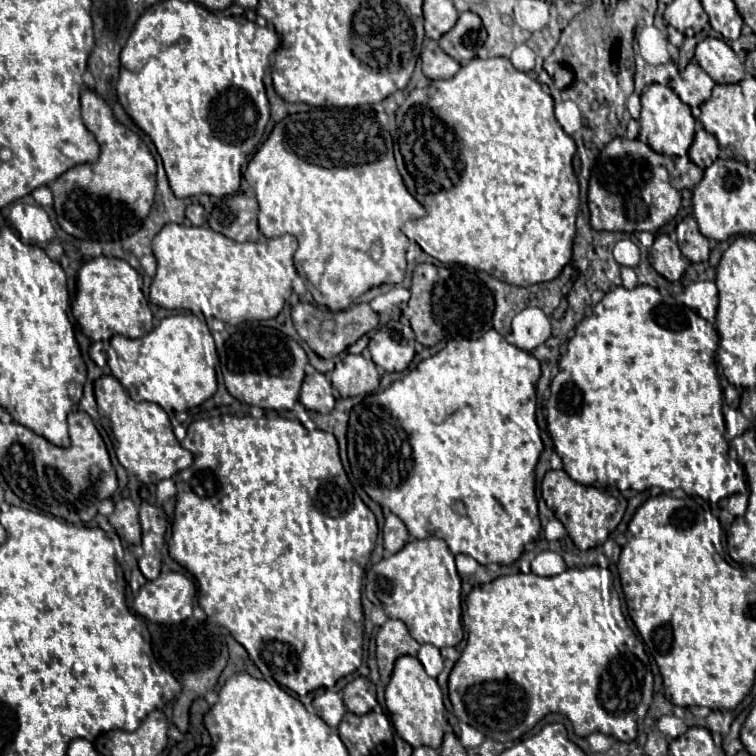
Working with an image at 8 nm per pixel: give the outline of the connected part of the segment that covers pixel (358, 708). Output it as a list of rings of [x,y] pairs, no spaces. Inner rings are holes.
[[[355,678],[343,688],[343,702],[357,716],[369,714],[378,705],[375,685],[369,678]]]

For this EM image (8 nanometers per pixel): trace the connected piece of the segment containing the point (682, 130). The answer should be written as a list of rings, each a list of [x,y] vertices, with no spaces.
[[[651,84],[645,94],[641,94],[643,110],[640,112],[641,140],[647,140],[649,146],[665,156],[685,156],[695,135],[695,118],[687,104],[679,100],[679,96],[661,84]]]

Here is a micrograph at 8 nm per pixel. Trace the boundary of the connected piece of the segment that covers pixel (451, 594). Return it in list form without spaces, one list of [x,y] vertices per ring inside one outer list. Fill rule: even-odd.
[[[425,538],[425,540],[411,540],[407,542],[397,554],[383,558],[381,562],[373,564],[367,572],[367,586],[365,596],[379,608],[385,610],[389,618],[403,620],[409,628],[409,634],[419,644],[433,644],[437,648],[443,646],[457,646],[463,640],[463,626],[461,626],[461,578],[455,570],[455,558],[449,552],[445,540],[441,538]]]

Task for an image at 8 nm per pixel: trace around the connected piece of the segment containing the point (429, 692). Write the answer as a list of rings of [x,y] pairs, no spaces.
[[[401,656],[395,662],[395,670],[391,674],[391,682],[385,688],[385,706],[391,716],[391,722],[397,734],[411,744],[413,748],[429,746],[439,748],[443,742],[445,732],[445,706],[443,706],[443,692],[435,678],[431,678],[423,664],[415,656]]]

